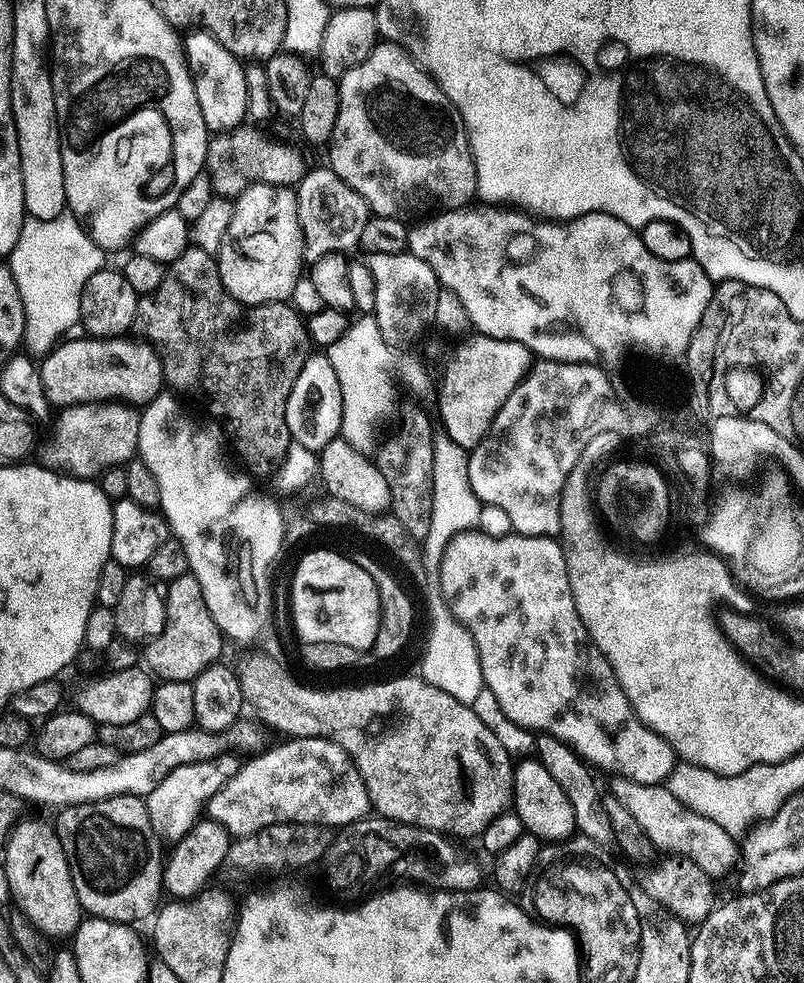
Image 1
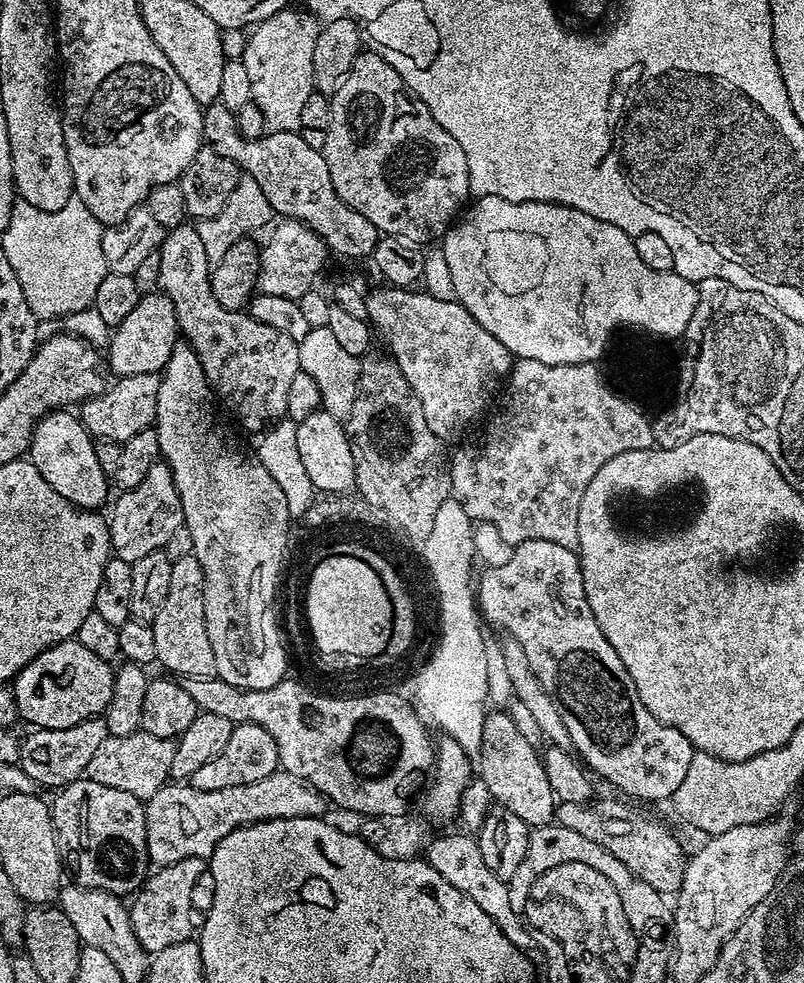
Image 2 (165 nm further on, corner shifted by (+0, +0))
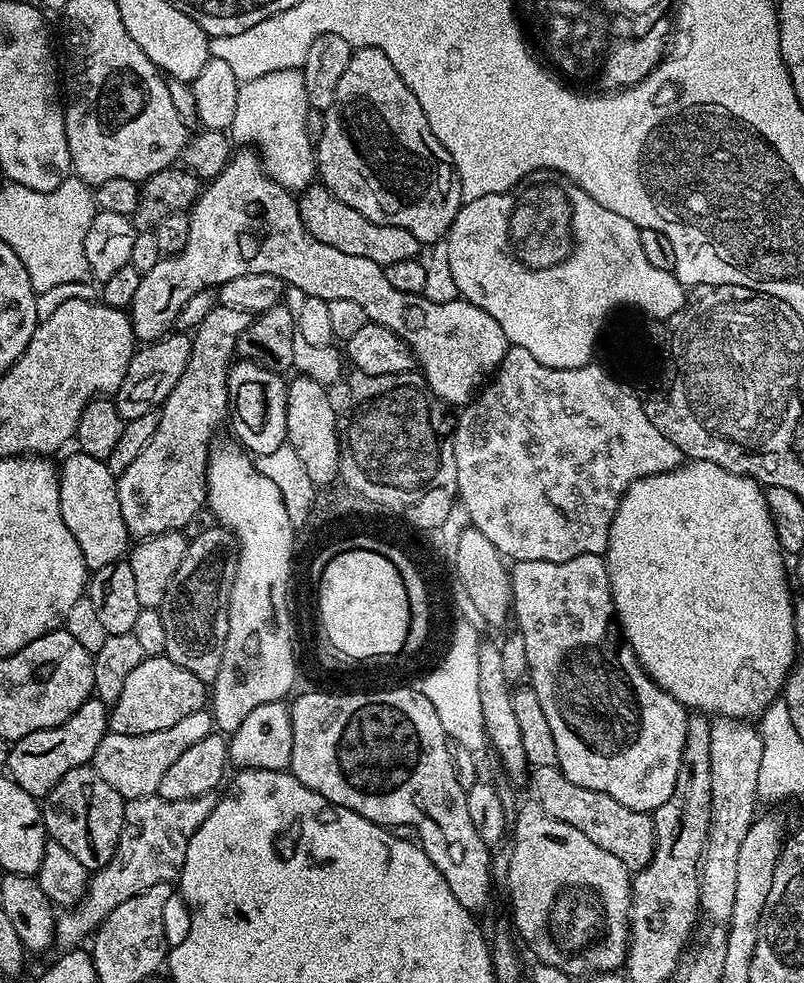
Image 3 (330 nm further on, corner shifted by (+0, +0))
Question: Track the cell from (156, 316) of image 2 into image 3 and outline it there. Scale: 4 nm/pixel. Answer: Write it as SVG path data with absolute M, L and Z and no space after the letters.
M236 150L231 153L231 160L224 169L203 185L200 197L188 212L188 221L190 234L186 234L186 246L182 246L180 252L161 258L158 266L143 273L138 282L138 291L134 294L130 309L132 332L137 341L155 342L161 339L175 325L182 306L186 306L186 302L204 288L215 289L230 282L230 278L242 278L242 274L250 274L278 276L285 285L292 287L293 284L304 296L326 301L347 298L349 302L358 302L358 306L366 310L371 323L394 330L398 338L410 345L415 363L432 388L432 393L448 406L463 406L473 399L508 353L510 345L506 334L502 334L502 326L498 326L498 322L494 322L486 310L463 298L439 304L428 301L422 294L402 294L402 290L394 290L394 286L390 286L383 267L370 262L370 258L342 254L342 250L334 250L334 246L318 242L318 238L309 232L298 230L298 204L293 193L269 177L255 151Z

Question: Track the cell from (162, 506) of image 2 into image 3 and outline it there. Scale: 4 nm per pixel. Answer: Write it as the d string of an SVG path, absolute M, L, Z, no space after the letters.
M217 303L191 333L190 362L186 362L186 370L182 378L178 378L178 386L170 390L159 409L158 430L154 430L150 446L146 446L146 450L142 450L142 454L138 454L138 458L134 458L130 466L126 466L126 470L116 481L118 506L122 506L122 522L126 522L129 537L143 538L187 529L190 518L194 518L194 514L198 514L198 510L205 507L208 499L208 453L212 451L214 437L217 435L215 432L219 430L223 420L225 423L230 412L228 370L234 360L236 344L240 341L241 334L252 325L253 319L251 312Z

